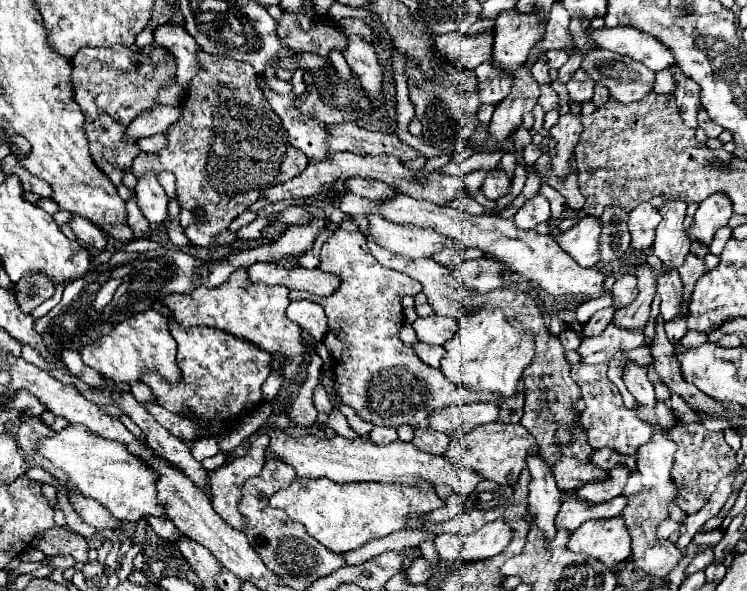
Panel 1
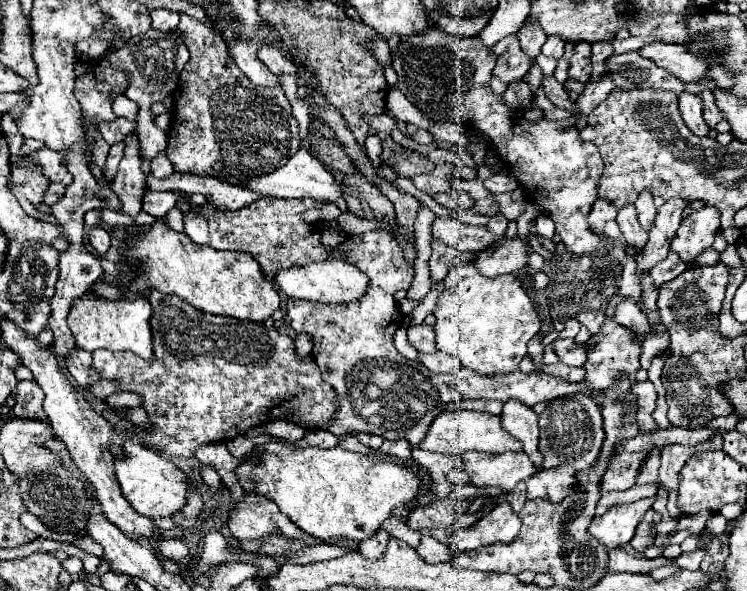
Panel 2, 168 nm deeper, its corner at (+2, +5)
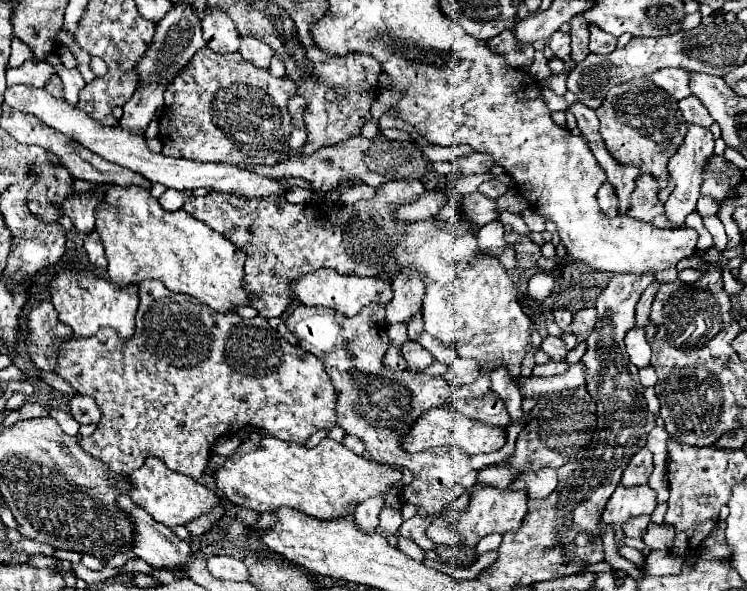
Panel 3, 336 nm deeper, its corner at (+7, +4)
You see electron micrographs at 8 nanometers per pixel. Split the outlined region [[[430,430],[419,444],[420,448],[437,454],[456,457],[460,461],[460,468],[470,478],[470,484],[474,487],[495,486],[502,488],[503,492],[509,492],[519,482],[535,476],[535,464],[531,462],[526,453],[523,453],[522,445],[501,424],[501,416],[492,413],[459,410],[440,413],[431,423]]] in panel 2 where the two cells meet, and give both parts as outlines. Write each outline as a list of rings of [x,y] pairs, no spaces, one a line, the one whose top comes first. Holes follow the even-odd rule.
[[[459,410],[440,413],[431,423],[430,430],[419,444],[420,448],[451,457],[466,451],[481,451],[498,455],[506,452],[523,452],[522,445],[501,424],[501,416],[492,413]]]
[[[472,450],[456,455],[456,459],[460,461],[460,468],[469,475],[470,484],[474,487],[495,486],[502,488],[503,492],[511,491],[519,482],[535,476],[536,472],[535,464],[523,452],[506,452],[494,455]]]

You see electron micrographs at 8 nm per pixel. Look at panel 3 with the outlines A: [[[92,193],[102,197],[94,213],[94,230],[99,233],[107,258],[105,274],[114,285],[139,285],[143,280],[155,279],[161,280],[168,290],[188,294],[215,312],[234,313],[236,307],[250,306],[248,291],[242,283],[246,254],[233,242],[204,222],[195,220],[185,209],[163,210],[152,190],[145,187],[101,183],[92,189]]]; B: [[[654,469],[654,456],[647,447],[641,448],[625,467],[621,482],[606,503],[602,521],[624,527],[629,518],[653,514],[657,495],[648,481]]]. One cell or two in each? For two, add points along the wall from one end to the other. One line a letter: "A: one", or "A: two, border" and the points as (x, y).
A: one
B: two, border (619, 483), (628, 486), (647, 484)

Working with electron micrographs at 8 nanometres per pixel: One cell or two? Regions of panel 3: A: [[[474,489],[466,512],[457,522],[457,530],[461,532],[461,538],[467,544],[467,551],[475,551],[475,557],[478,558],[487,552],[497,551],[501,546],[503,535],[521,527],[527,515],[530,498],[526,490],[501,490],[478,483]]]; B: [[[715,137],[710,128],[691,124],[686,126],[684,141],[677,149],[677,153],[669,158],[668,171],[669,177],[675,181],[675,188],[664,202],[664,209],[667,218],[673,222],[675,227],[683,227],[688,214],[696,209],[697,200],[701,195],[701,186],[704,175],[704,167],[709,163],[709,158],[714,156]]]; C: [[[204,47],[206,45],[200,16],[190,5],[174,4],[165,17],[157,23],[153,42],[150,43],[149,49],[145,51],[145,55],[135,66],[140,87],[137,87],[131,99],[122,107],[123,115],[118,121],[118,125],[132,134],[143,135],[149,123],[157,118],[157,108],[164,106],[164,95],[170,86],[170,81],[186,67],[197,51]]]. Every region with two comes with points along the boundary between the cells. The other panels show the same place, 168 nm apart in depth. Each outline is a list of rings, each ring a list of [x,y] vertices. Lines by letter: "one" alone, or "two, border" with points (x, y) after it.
A: two, border (502, 535), (493, 531), (486, 535), (473, 550)
B: one
C: two, border (169, 81), (153, 81), (140, 85)

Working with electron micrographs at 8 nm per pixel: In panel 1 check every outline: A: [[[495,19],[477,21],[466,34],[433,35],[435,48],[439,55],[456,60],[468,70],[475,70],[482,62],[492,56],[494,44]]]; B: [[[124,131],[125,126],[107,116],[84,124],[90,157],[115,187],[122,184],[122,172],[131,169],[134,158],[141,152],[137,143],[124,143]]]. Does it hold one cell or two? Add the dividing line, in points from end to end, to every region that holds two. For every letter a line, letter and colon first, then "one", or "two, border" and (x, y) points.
A: one
B: one

